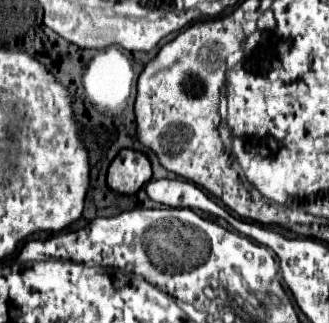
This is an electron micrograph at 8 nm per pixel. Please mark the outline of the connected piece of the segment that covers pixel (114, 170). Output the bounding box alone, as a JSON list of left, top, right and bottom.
[108,149,152,193]

